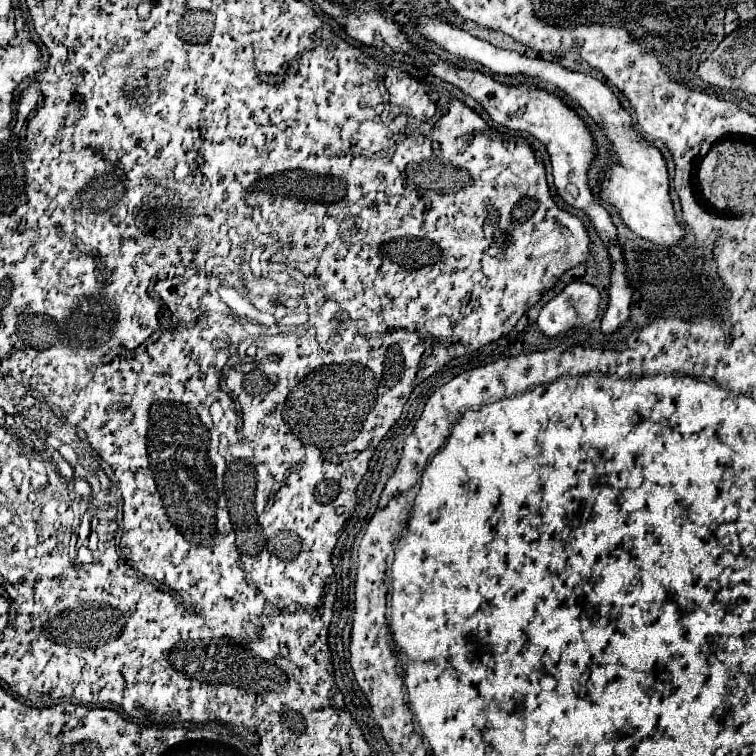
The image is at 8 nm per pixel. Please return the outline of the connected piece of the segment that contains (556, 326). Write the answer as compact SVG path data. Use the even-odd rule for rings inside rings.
M584 282L568 284L540 312L538 326L546 336L558 336L570 328L582 328L598 318L602 296L596 286Z

